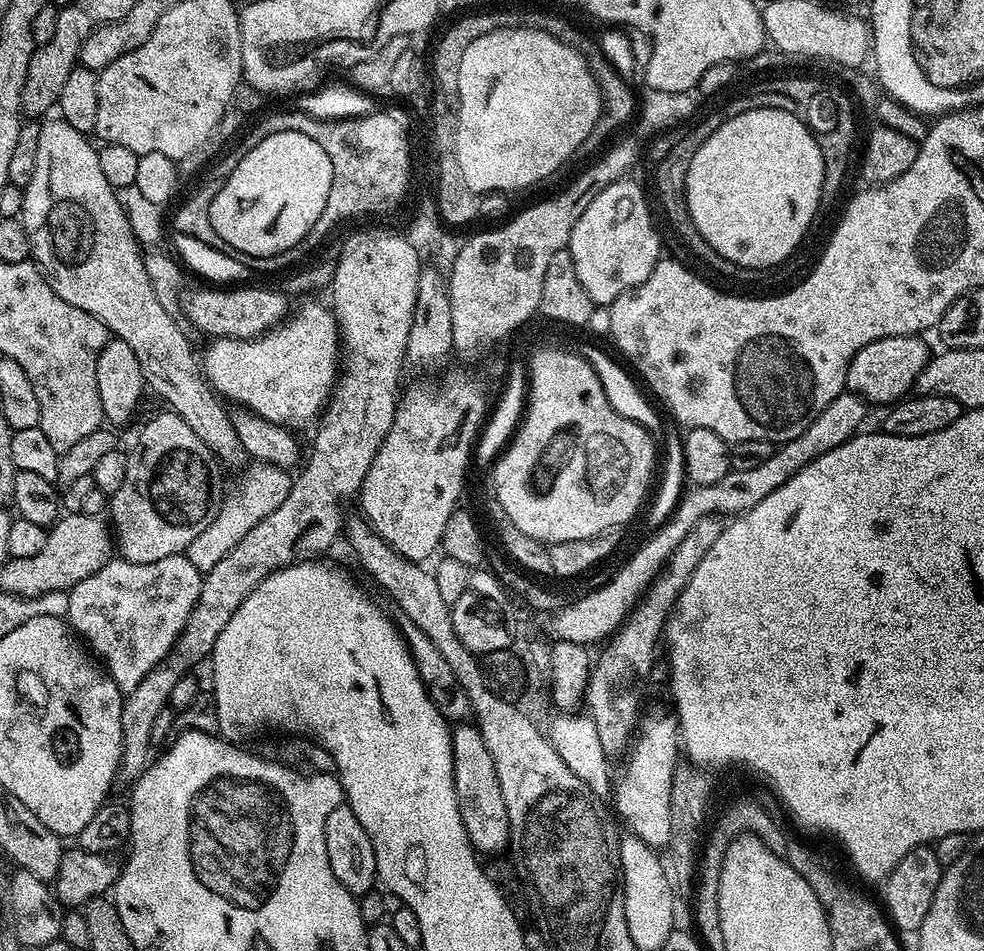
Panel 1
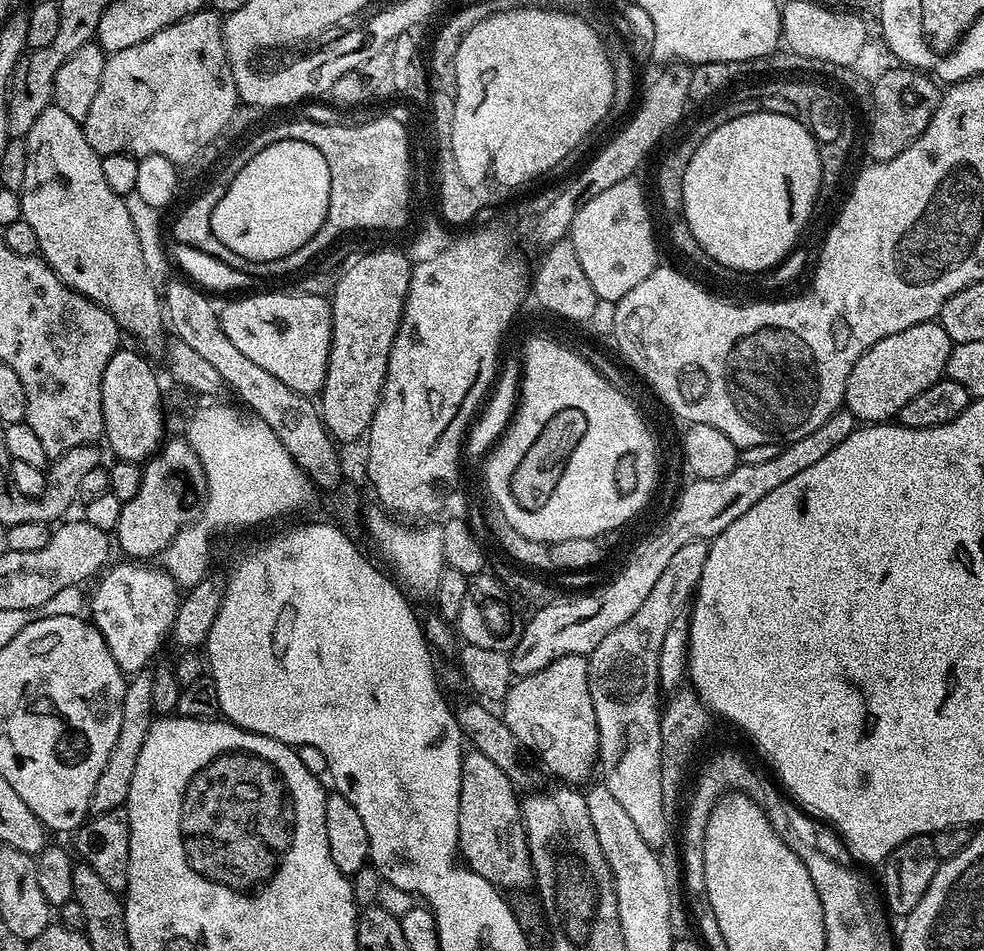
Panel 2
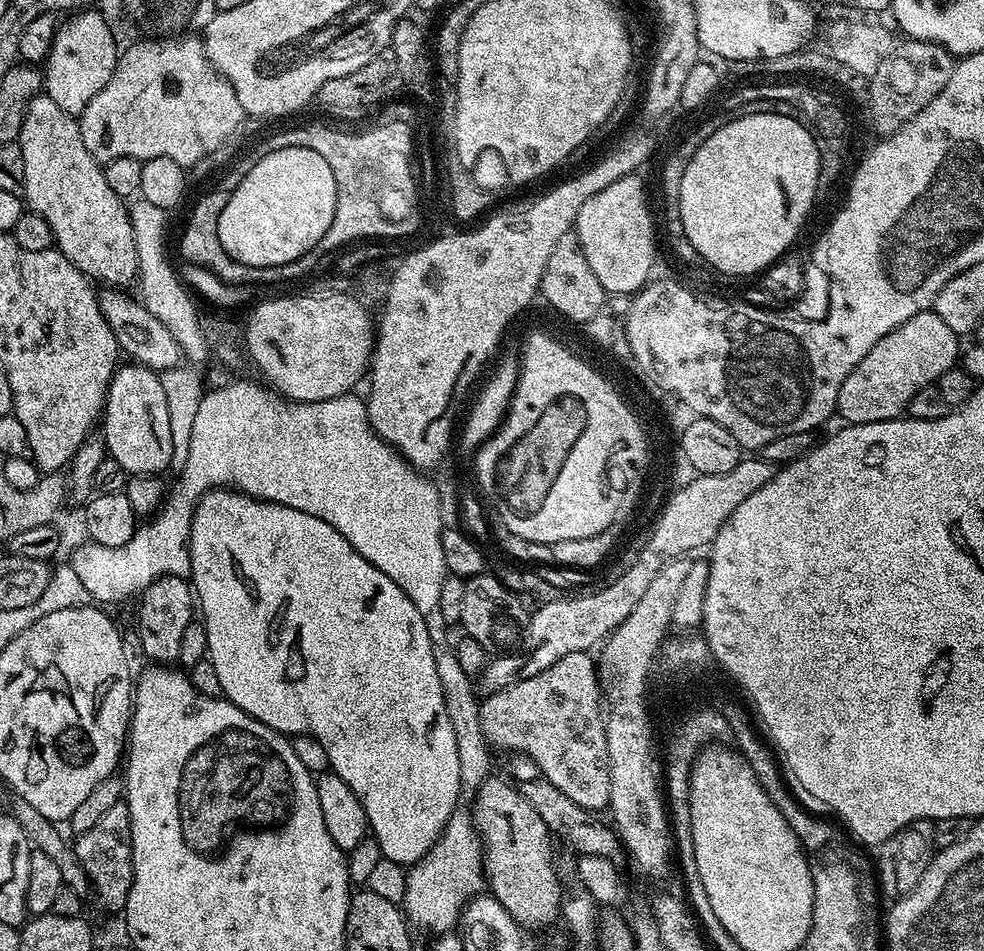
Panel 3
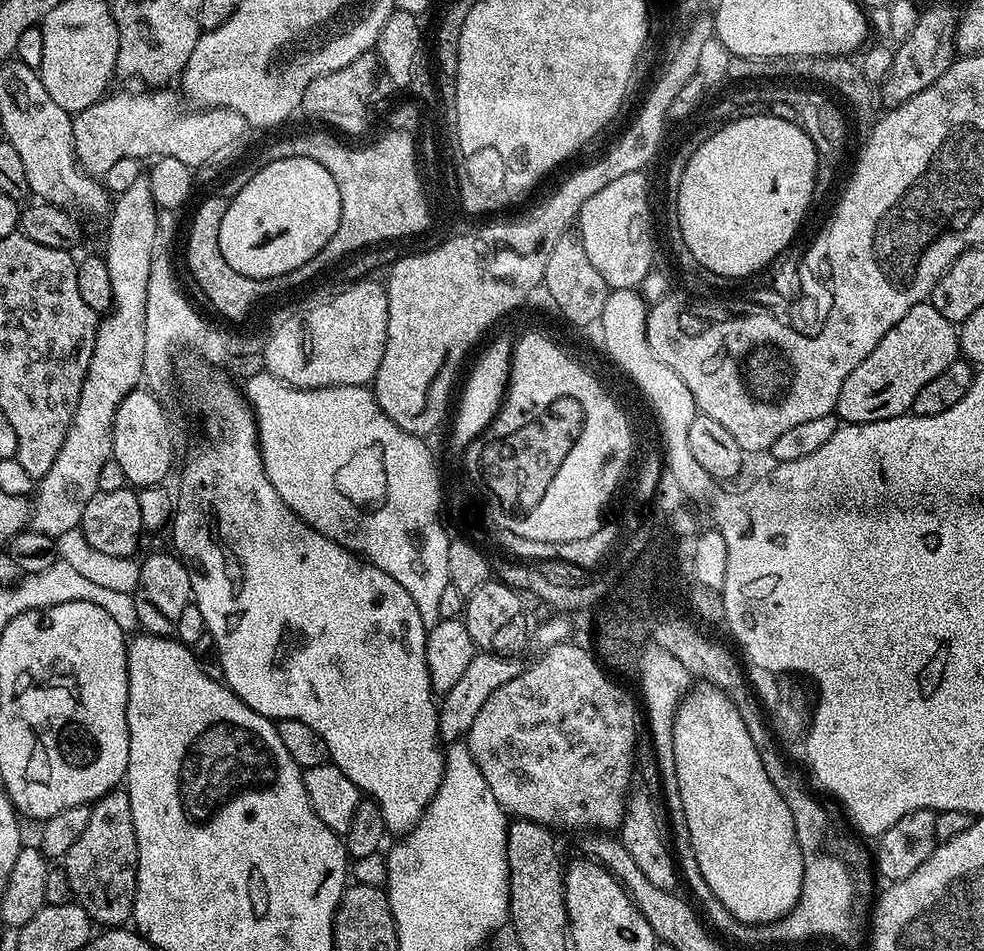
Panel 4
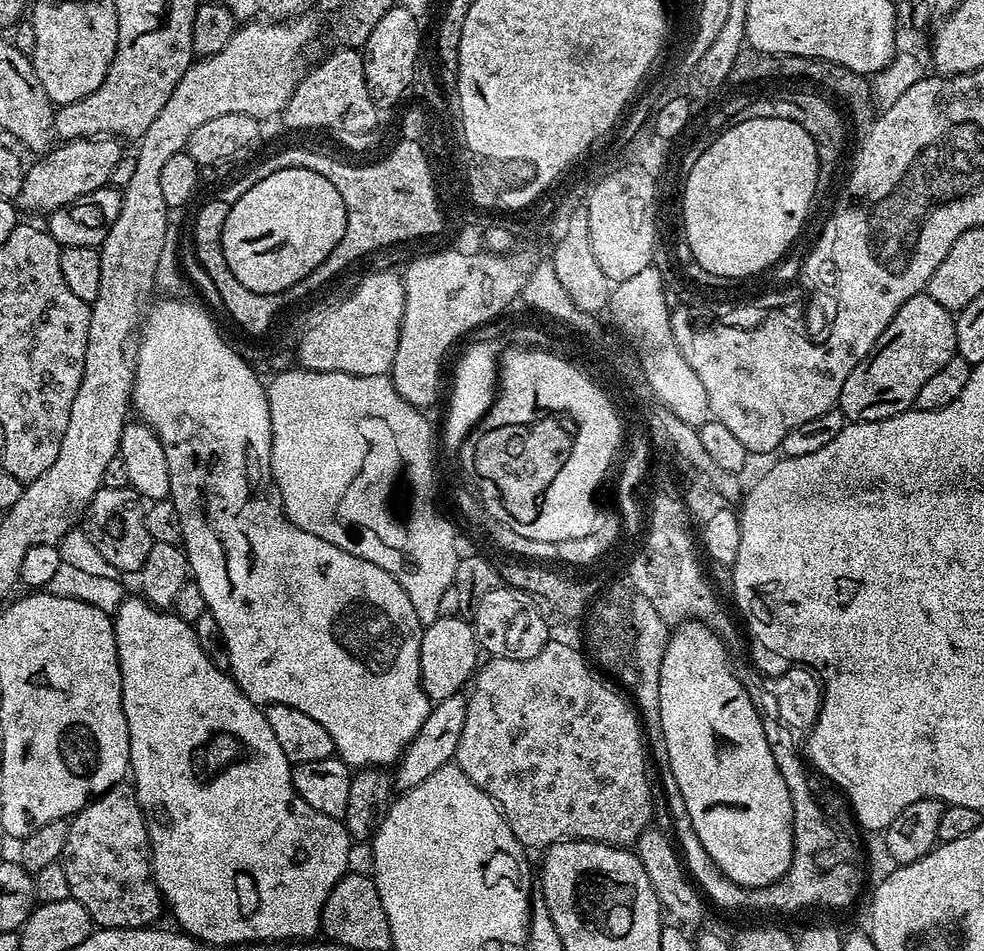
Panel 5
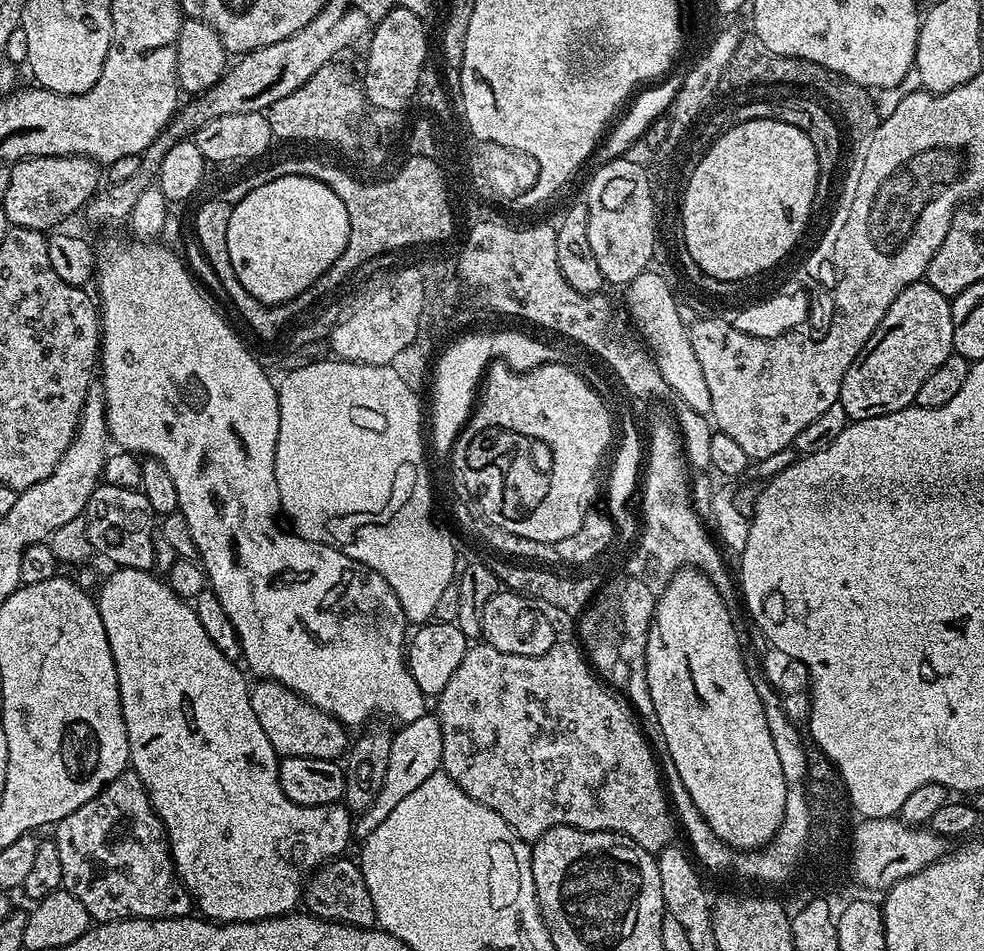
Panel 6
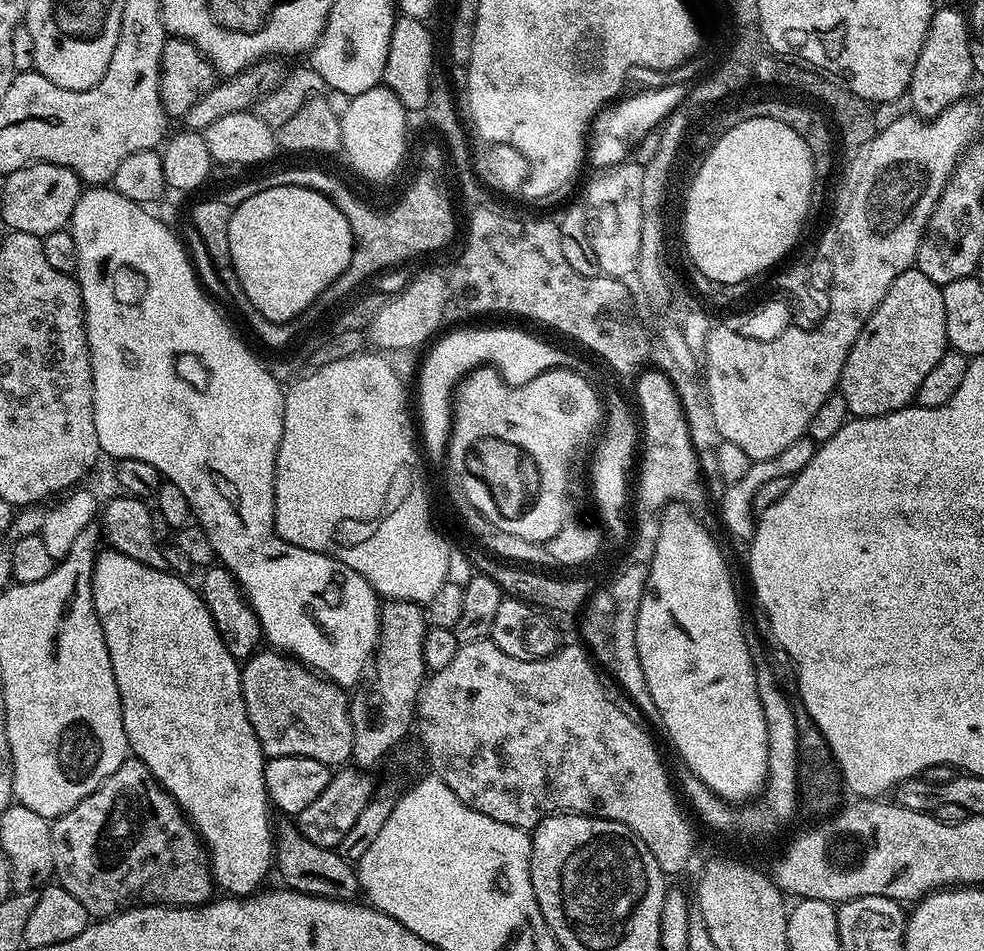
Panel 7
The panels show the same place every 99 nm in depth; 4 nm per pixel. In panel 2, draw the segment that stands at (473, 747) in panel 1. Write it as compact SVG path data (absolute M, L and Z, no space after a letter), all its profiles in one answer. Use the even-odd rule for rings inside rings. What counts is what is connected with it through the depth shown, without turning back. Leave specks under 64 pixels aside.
M475 750L465 751L462 762L462 782L458 794L458 849L463 863L482 878L489 880L501 890L524 888L533 883L532 863L528 849L528 835L524 829L524 819L520 813L521 797L516 796L517 785L502 772L495 762Z

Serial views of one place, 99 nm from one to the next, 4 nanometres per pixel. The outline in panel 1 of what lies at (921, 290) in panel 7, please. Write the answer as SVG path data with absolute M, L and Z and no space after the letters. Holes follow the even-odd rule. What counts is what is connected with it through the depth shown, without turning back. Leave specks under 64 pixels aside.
M919 335L887 336L875 340L854 354L848 367L847 391L863 396L869 405L891 406L905 399L915 389L918 374L922 374L928 359L928 344Z

